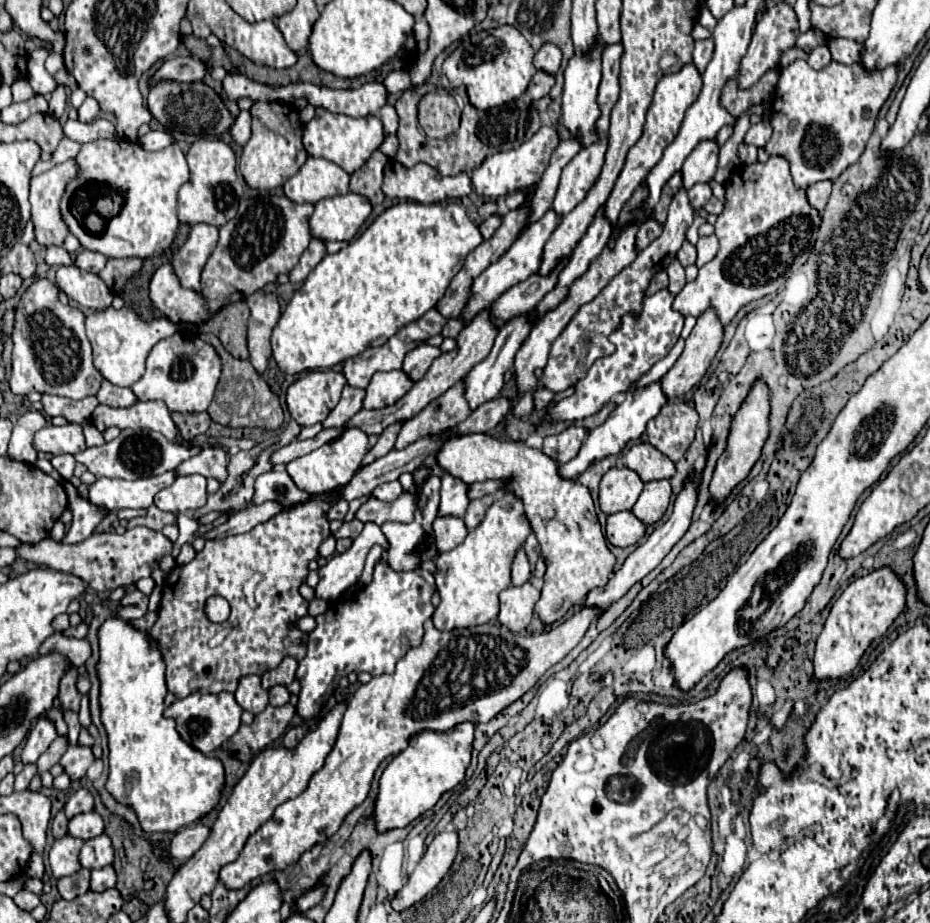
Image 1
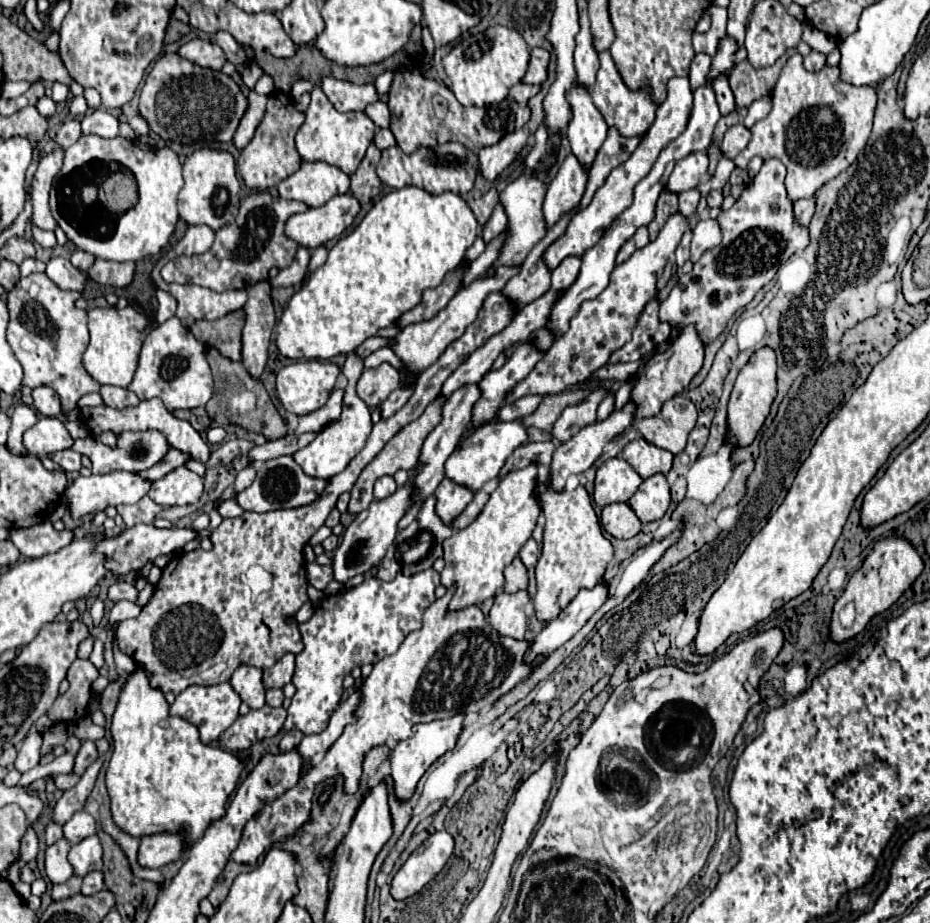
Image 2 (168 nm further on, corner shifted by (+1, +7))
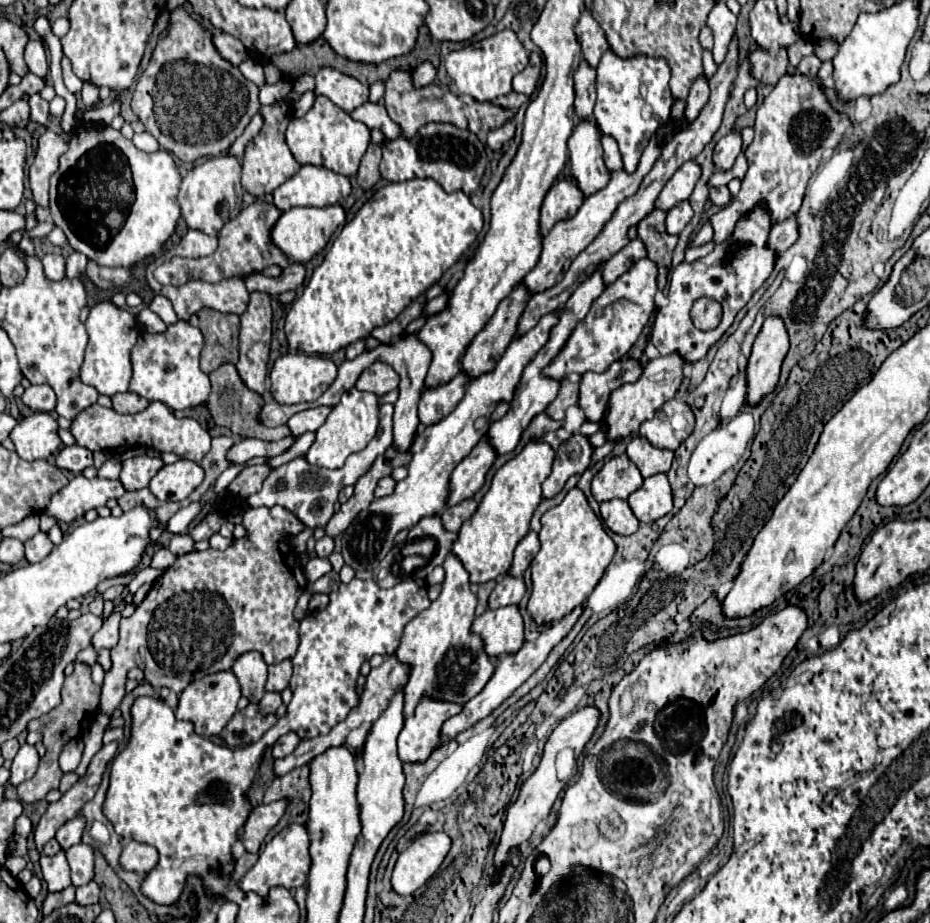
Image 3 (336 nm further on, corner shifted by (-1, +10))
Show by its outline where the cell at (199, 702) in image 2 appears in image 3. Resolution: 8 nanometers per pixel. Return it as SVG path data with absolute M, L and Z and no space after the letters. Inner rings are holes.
M215 672L215 674L207 674L201 680L191 682L179 698L179 706L177 706L177 718L179 720L189 720L195 724L195 732L201 736L215 736L223 730L223 726L231 720L231 716L237 710L237 702L241 698L241 688L239 682L235 678L233 672Z

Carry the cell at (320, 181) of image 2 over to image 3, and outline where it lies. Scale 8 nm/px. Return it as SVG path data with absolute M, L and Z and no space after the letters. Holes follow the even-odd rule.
M301 166L301 170L283 182L273 192L273 204L285 212L295 206L315 206L325 208L339 204L351 192L351 182L347 176L335 174L323 166Z

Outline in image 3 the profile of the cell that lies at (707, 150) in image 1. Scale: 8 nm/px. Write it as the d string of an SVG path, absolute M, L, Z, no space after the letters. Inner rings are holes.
M693 160L683 164L683 168L679 168L679 172L675 172L675 176L671 176L671 180L665 184L663 192L659 194L659 200L655 202L655 208L669 212L679 202L689 200L699 176L701 176L701 168Z

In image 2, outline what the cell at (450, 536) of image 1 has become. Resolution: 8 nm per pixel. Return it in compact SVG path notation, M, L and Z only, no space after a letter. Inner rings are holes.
M443 479L435 491L435 497L437 497L435 513L447 527L451 527L453 521L467 507L467 503L473 499L473 491L461 487L449 479Z

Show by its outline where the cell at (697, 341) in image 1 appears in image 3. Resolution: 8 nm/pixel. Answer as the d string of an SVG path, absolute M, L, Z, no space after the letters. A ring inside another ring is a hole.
M669 354L657 360L651 360L645 364L643 376L633 384L621 384L615 392L611 392L611 398L607 402L607 410L603 420L599 422L607 430L607 440L619 442L621 438L627 438L635 434L641 426L641 422L651 420L653 414L671 398L675 398L679 384L683 380L683 358L679 354Z

